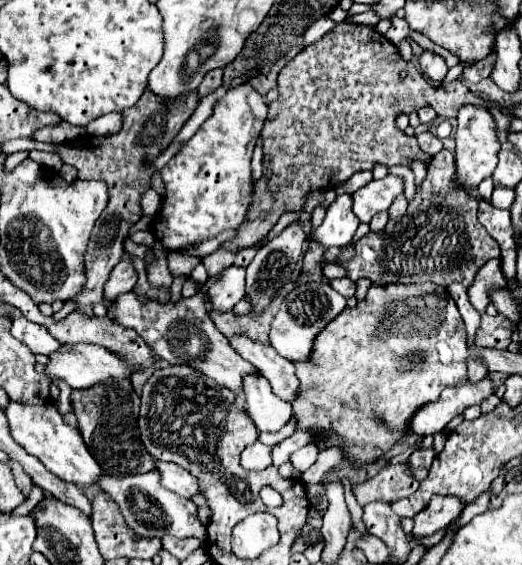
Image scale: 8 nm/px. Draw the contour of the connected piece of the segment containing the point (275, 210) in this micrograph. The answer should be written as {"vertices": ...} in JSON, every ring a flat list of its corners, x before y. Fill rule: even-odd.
{"vertices":[[344,22,336,24,336,28,326,36,322,36,318,42,306,46,298,54,298,58,294,58,294,62,288,62,286,68,282,68,282,74,278,74,278,92,280,96,268,104,270,110,262,128,264,174,256,182,254,204,250,208,248,222,238,230,238,236,234,240,222,244,232,252,238,252,262,240,284,212,302,214,310,192,336,188,342,182,346,182,354,172,372,170,376,162,392,166,392,164,408,164,410,160,418,158,428,164,430,156,420,150,416,138,410,138,396,128,396,116,400,112,410,114,428,104,444,118,456,118,458,110,468,104,488,106,488,110,500,108,498,102,484,100,472,94,468,86,464,86,460,80,432,86,412,62,402,60,398,48,392,42,388,42,380,32,376,32,370,26,344,24],[404,70,406,70,406,80,400,78]]}

